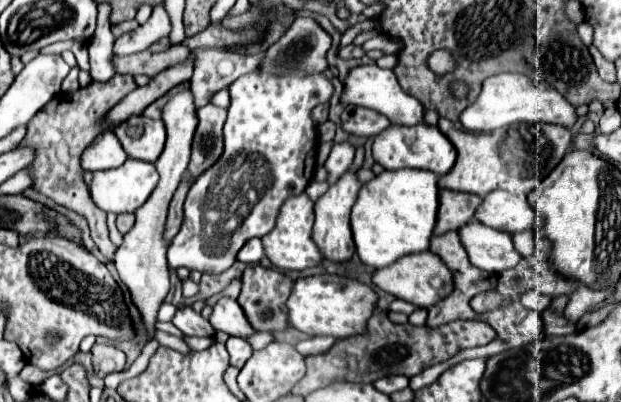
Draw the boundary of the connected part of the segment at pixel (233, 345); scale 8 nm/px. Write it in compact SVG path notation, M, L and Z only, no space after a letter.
M229 336L227 350L229 350L229 356L231 356L231 366L237 366L237 368L243 368L245 362L253 354L251 344L245 338L237 338L237 336Z

